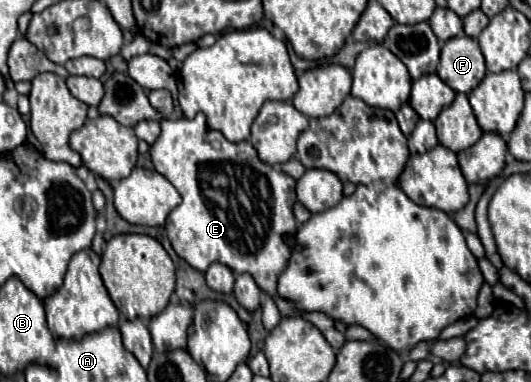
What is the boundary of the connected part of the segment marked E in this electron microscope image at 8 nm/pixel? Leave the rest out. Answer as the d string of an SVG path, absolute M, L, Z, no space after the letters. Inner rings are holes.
M203 113L195 119L161 121L161 135L151 145L151 161L155 171L171 181L183 199L167 217L167 237L179 257L201 273L211 263L223 263L233 273L249 273L275 299L283 317L301 315L311 321L333 349L345 343L331 317L325 313L299 313L291 301L283 301L275 293L275 281L279 281L279 273L287 269L287 261L291 259L291 245L285 239L297 229L293 215L293 205L297 203L293 177L259 161L249 141L227 141L223 133L207 125Z

